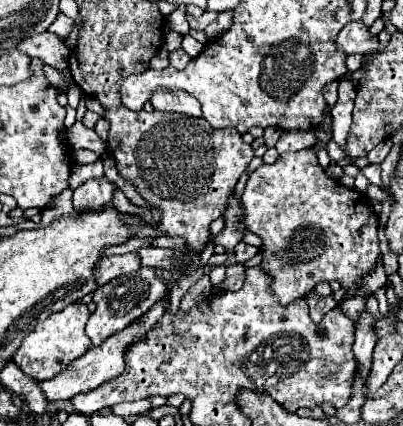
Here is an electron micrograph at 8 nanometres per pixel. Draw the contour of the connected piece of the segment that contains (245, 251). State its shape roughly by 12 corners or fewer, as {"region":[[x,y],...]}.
{"region":[[237,243],[235,257],[239,263],[249,261],[259,253],[257,247]]}

